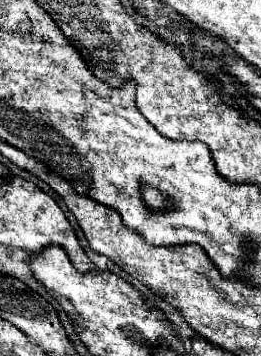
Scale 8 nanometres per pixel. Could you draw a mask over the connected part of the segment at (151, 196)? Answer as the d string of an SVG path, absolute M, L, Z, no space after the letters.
M142 185L142 193L147 205L152 209L166 209L168 205L172 205L160 191L148 185Z

